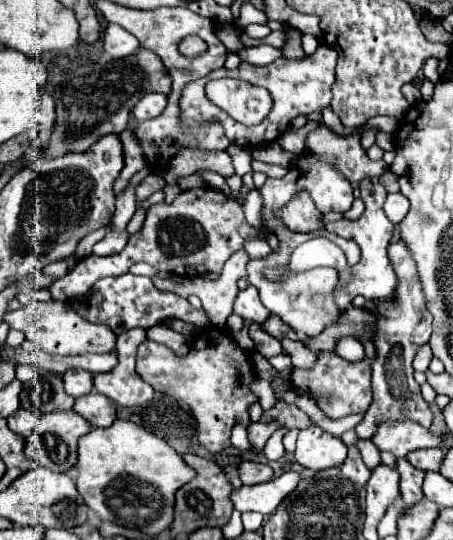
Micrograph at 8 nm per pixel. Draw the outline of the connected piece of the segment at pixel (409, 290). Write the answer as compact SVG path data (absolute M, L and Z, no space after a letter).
M403 240L391 242L389 258L399 276L399 286L397 286L397 298L393 304L375 304L377 312L381 314L377 318L377 330L373 338L373 344L379 356L373 360L373 402L365 412L363 422L355 428L361 440L371 440L377 424L385 420L411 420L429 428L433 418L429 404L423 400L419 392L419 384L413 380L413 366L411 366L419 346L423 346L433 332L433 326L431 326L433 316L427 310L427 300L421 288L419 272L415 268L415 260L411 260L411 252L407 244L403 244Z

